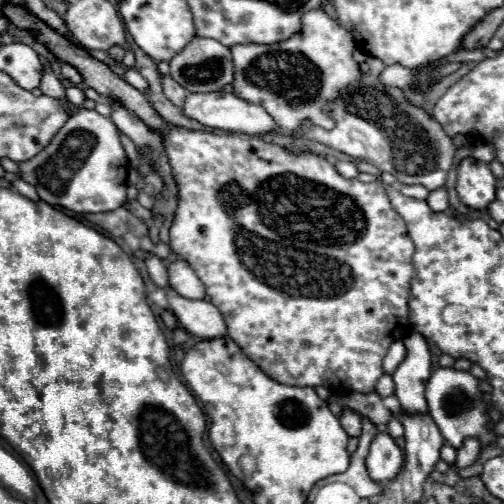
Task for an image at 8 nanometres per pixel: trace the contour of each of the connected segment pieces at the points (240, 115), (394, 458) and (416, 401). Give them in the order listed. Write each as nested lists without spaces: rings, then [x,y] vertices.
[[[232,92],[188,94],[182,110],[184,110],[186,116],[190,116],[190,118],[198,120],[200,124],[204,124],[208,128],[214,128],[214,130],[226,130],[226,132],[238,132],[238,134],[250,134],[250,136],[270,134],[272,130],[276,130],[276,122],[272,120],[272,116],[260,104],[246,102]]]
[[[380,432],[372,440],[370,454],[366,458],[368,476],[372,476],[372,480],[376,480],[378,484],[392,480],[400,472],[402,462],[404,462],[402,450],[396,446],[396,442],[386,432]]]
[[[410,332],[402,342],[408,348],[408,356],[392,374],[396,384],[394,394],[398,396],[404,414],[426,414],[428,406],[424,390],[432,374],[430,350],[426,346],[426,340],[418,332]]]

